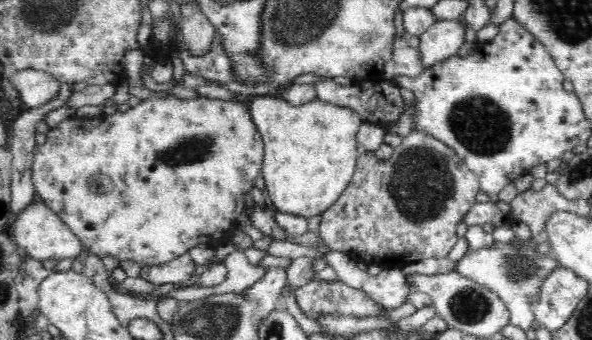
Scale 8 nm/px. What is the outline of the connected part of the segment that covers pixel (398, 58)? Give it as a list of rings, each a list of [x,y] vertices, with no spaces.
[[[396,36],[392,57],[385,66],[383,73],[386,78],[393,78],[396,75],[407,76],[409,80],[417,80],[423,73],[424,65],[420,52],[411,48],[405,37]]]

